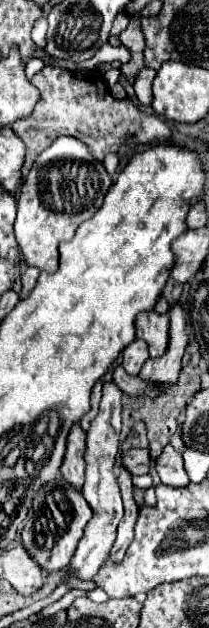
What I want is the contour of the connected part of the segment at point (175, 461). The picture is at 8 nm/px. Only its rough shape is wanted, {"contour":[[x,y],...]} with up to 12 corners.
{"contour":[[165,446],[157,460],[163,484],[183,488],[189,476],[177,448]]}

